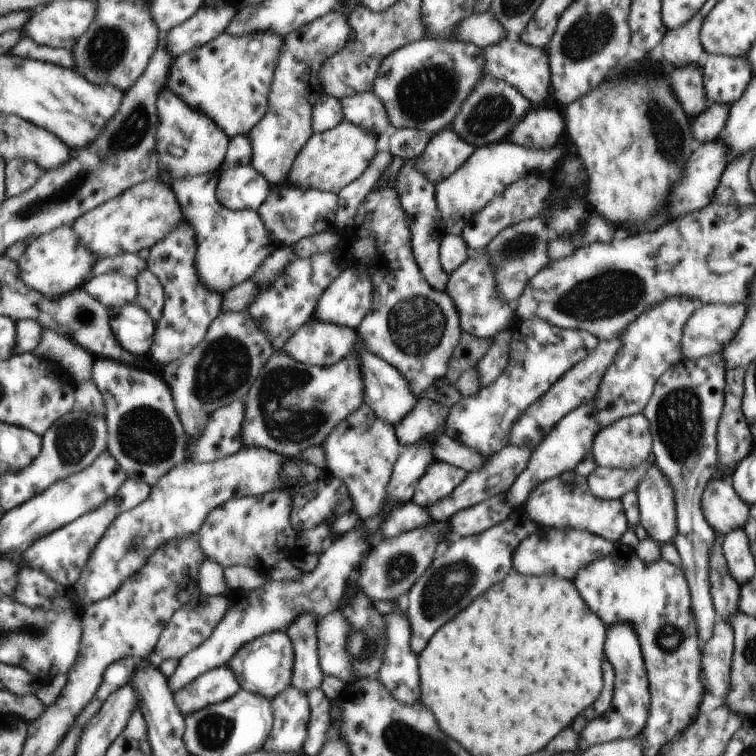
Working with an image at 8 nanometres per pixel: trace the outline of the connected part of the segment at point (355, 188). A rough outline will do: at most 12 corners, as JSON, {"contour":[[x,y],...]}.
{"contour":[[377,146],[367,168],[336,192],[333,229],[352,226],[358,206],[395,156]]}

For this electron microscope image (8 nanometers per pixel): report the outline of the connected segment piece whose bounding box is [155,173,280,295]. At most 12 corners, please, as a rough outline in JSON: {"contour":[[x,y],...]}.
{"contour":[[217,173],[167,183],[194,231],[198,282],[222,295],[280,243],[217,199]]}

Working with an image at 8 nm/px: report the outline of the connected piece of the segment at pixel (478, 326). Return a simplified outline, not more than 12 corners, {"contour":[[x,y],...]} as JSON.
{"contour":[[486,250],[449,274],[461,331],[491,340],[514,316]]}

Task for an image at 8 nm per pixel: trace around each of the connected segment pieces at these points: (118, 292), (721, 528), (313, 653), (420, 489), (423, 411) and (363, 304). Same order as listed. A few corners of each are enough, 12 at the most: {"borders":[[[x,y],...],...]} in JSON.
{"borders":[[[110,272],[83,288],[110,310],[134,302],[135,278]],[[709,479],[700,509],[721,536],[743,528],[749,505],[730,482]],[[301,614],[285,632],[295,656],[290,686],[319,688],[317,620]],[[431,460],[411,501],[429,508],[449,495],[465,474]],[[431,399],[394,426],[401,447],[443,431],[449,408]],[[359,268],[341,271],[312,318],[355,329],[373,303]]]}

